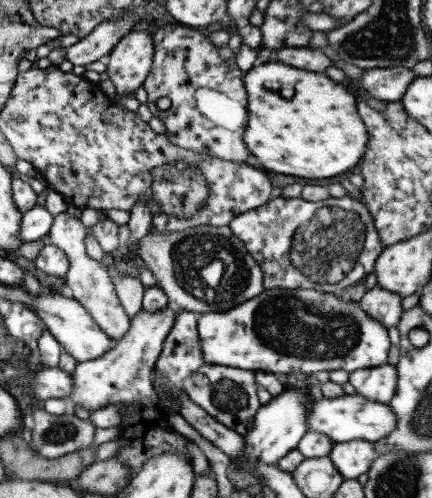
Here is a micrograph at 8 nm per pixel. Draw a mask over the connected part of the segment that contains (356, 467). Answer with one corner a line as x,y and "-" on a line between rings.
365,440
335,443
329,452
329,457
344,480
354,480
367,473
377,455
375,444

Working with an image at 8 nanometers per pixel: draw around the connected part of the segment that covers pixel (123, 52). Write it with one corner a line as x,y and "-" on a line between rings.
144,30
130,31
114,46
108,55
110,62
105,71
116,88
116,104
121,96
132,94
143,86
152,68
153,54
153,37

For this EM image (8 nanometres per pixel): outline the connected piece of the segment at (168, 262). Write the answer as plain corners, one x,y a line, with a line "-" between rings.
200,225
169,235
160,234
154,226
151,226
139,242
140,246
135,248
137,257
144,261
145,266
154,275
158,281
158,287
166,294
170,304
176,305
182,311
228,312
264,291
264,276
260,266
247,252
242,241
234,236
229,225
223,227

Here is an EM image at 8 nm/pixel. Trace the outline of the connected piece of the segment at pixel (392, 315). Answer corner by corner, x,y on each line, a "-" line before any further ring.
376,285
359,300
360,308
384,328
396,328
403,314
402,297

